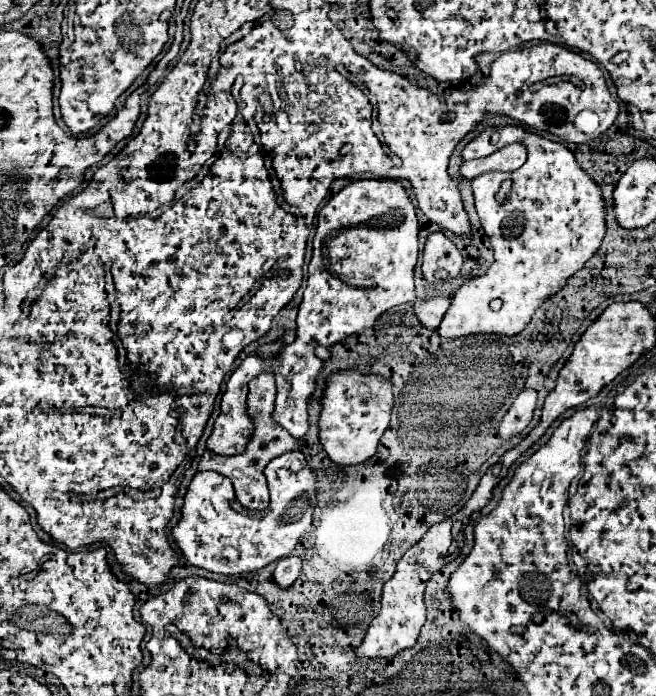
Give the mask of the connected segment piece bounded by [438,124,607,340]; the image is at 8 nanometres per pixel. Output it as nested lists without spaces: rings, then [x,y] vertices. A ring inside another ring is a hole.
[[[506,124],[502,128],[484,128],[484,132],[464,146],[462,160],[488,156],[510,142],[522,142],[528,148],[528,160],[522,170],[510,175],[494,172],[472,180],[476,212],[484,234],[490,238],[494,264],[484,276],[476,282],[466,282],[454,294],[450,310],[438,326],[444,340],[472,332],[508,336],[522,332],[534,310],[548,296],[564,288],[566,280],[594,256],[606,236],[607,209],[600,185],[588,178],[564,144],[548,138],[544,140],[524,126]],[[508,178],[512,180],[512,188],[506,200],[498,202],[496,192]],[[492,298],[500,298],[504,302],[498,312],[488,308]]]

